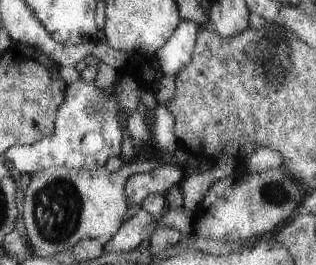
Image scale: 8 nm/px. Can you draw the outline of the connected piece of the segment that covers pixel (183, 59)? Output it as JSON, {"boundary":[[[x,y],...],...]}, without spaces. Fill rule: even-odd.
{"boundary":[[[182,20],[173,35],[157,50],[156,60],[163,75],[176,76],[191,61],[200,26]]]}

